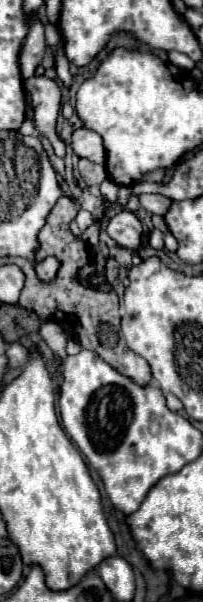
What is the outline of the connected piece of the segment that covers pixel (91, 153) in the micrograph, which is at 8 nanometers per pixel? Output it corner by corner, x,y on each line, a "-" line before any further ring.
77,128
71,134
71,142
73,142
73,152
81,158
93,160
97,164
105,164
105,146
103,146
103,138
89,128

